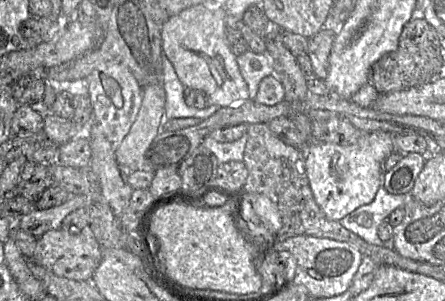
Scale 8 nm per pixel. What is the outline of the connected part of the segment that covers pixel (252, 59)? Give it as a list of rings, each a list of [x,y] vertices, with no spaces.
[[[251,50],[237,56],[236,61],[247,84],[249,100],[255,100],[261,80],[273,74],[272,62],[266,53]]]

